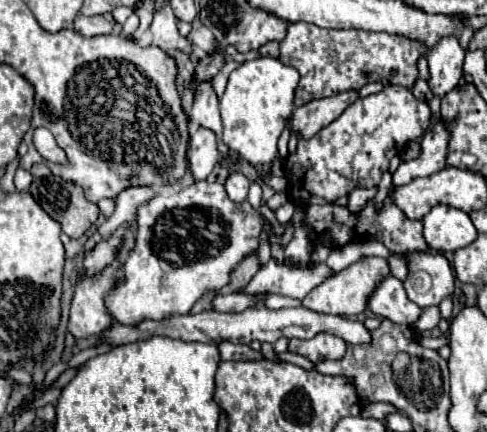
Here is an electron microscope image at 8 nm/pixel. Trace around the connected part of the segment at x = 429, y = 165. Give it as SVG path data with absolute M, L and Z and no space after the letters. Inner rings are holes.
M439 120L433 128L429 128L419 144L421 144L421 154L415 160L401 162L401 166L393 174L395 186L407 184L417 176L435 174L447 166L449 128L447 128L445 120Z

